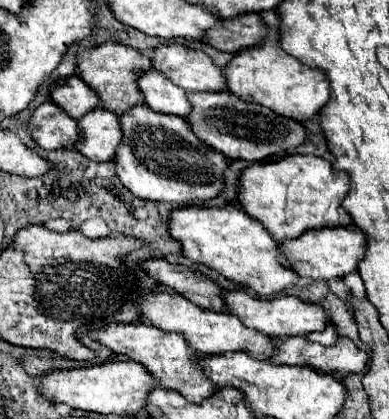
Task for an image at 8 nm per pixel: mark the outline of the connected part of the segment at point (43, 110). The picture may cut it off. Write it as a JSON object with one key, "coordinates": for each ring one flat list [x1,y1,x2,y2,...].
{"coordinates":[[43,102,39,108,35,108,27,128,35,144,43,150,73,146,79,138,77,122,51,102]]}

